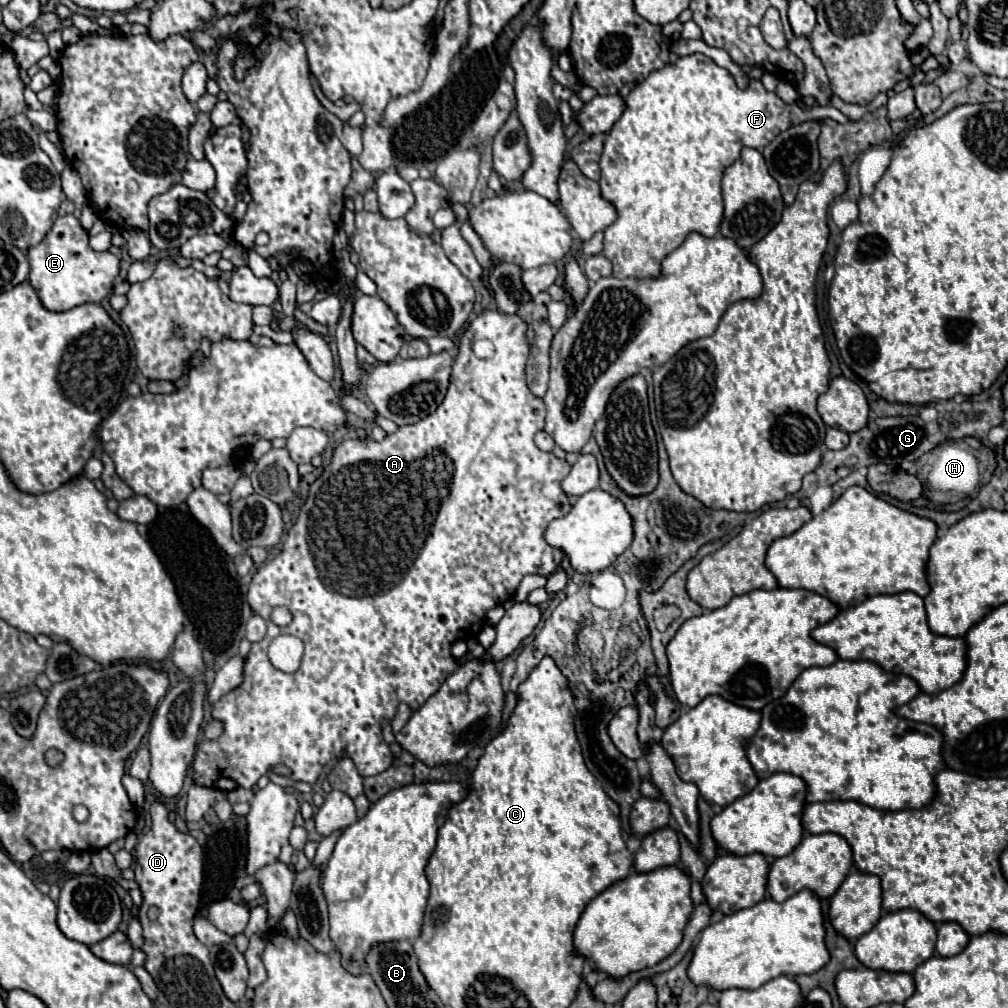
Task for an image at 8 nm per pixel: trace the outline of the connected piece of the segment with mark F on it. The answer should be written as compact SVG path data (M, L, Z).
M704 54L678 58L676 64L664 66L642 80L626 98L622 118L606 136L600 158L600 192L602 198L614 204L618 218L604 230L604 256L614 266L616 278L658 278L662 260L674 252L690 232L716 236L722 222L722 176L728 166L740 158L744 146L762 150L782 130L806 120L832 118L840 124L851 122L834 106L804 110L798 104L784 104L774 92L766 92L760 80L750 82L750 90L738 90L730 72L720 68Z

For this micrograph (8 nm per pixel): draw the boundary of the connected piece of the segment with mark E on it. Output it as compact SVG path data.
M72 214L58 216L50 232L28 250L30 276L28 282L38 292L42 304L50 312L64 312L80 304L100 304L112 292L114 276L118 274L120 260L110 252L94 252L88 246L88 232Z

